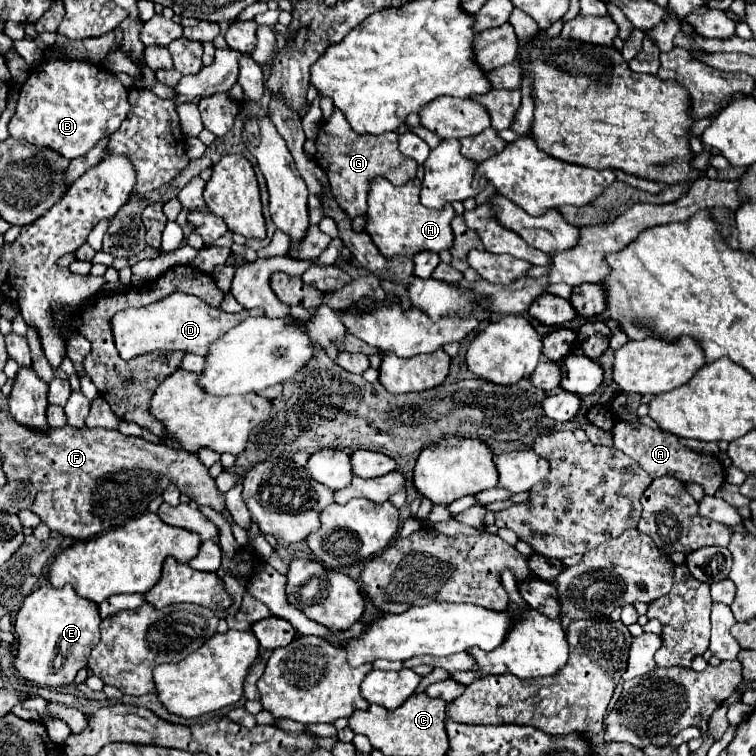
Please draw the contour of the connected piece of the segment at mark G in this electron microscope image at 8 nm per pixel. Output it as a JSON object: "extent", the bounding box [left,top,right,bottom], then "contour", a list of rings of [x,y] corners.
{"extent":[315,109,418,219],"contour":[[[333,109],[331,117],[323,121],[315,145],[315,161],[319,163],[319,167],[325,169],[329,177],[331,195],[335,197],[339,207],[343,207],[349,213],[351,219],[367,213],[367,193],[373,179],[387,177],[391,183],[407,183],[415,179],[417,173],[418,164],[399,151],[397,133],[359,135],[351,129],[351,125],[347,125],[347,119],[343,117],[343,113],[339,113],[339,109]]]}

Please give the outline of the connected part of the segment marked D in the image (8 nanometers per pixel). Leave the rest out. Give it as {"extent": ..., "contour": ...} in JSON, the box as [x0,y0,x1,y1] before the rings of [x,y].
{"extent":[111,291,263,361],"contour":[[[175,291],[169,297],[163,297],[151,305],[137,309],[123,309],[115,313],[115,317],[111,319],[111,327],[117,351],[125,361],[157,349],[207,355],[207,345],[211,345],[211,341],[217,341],[231,327],[239,325],[243,319],[251,315],[263,315],[263,309],[249,309],[249,311],[243,309],[239,313],[225,313],[223,309],[211,307],[195,295]]]}

